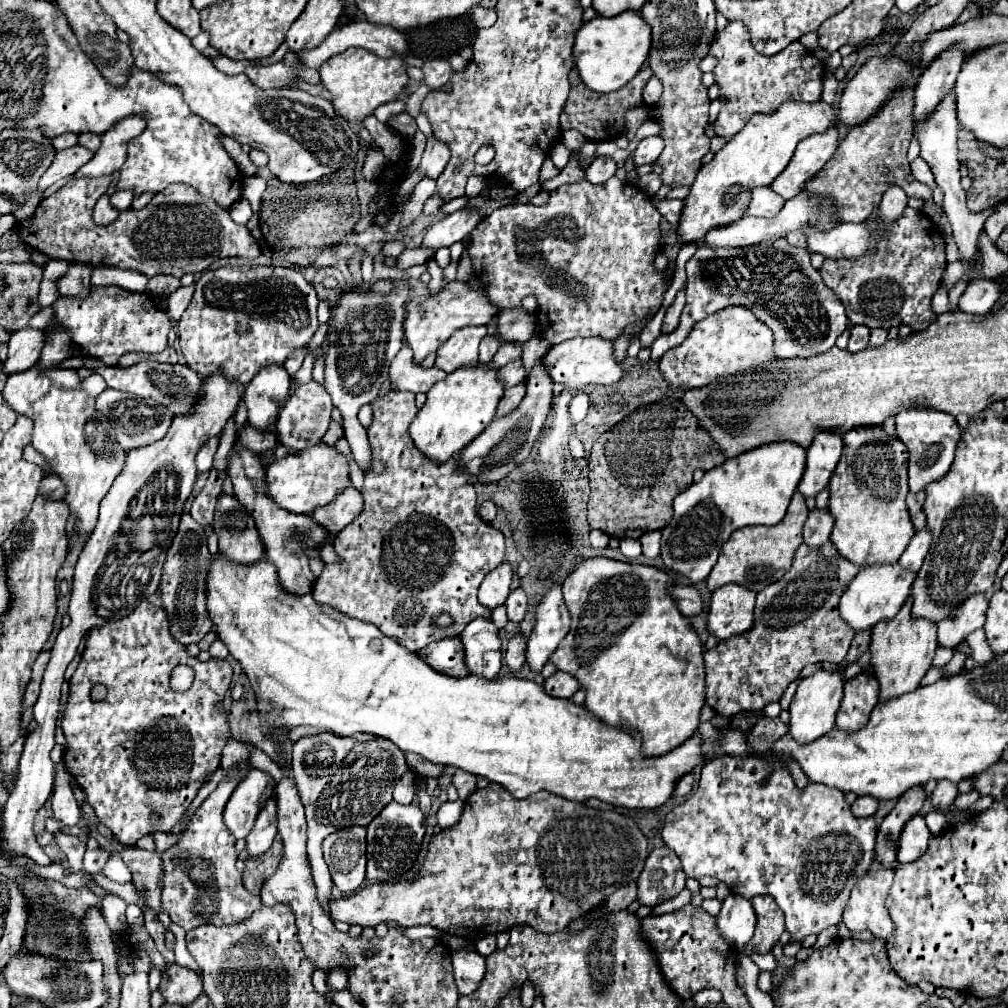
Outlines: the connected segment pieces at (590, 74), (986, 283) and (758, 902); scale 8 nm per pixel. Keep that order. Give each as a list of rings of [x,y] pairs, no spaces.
[[[623,11],[615,17],[593,17],[583,23],[575,35],[573,61],[579,75],[595,93],[611,93],[621,89],[629,79],[637,75],[651,47],[651,29],[635,11]]]
[[[977,279],[969,285],[969,289],[965,289],[965,295],[961,295],[959,309],[963,313],[985,315],[997,303],[999,293],[1001,293],[1001,287],[991,279]]]
[[[771,895],[753,897],[751,905],[757,913],[757,929],[753,939],[747,943],[747,953],[767,955],[773,951],[773,945],[785,931],[785,917]]]

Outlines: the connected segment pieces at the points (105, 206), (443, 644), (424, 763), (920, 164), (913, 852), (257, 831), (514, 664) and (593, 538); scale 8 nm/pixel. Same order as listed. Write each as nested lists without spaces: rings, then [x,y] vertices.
[[[103,195],[103,197],[97,201],[95,209],[93,209],[93,221],[96,225],[108,225],[113,222],[113,219],[117,219],[117,215],[119,215],[119,211],[115,211],[115,209],[111,207],[107,195]]]
[[[459,637],[441,639],[437,643],[431,643],[429,647],[425,647],[425,651],[419,651],[417,655],[425,663],[429,663],[435,671],[441,671],[449,677],[467,675],[467,669],[463,663],[463,645]]]
[[[405,753],[405,757],[407,757],[407,767],[411,767],[411,771],[413,771],[415,775],[423,777],[423,779],[429,779],[429,777],[439,779],[439,777],[443,775],[443,771],[445,771],[445,767],[435,765],[435,763],[429,763],[429,761],[427,761],[427,759],[423,759],[421,755]]]
[[[917,157],[913,163],[911,163],[911,173],[913,173],[913,177],[919,181],[919,183],[923,183],[923,185],[927,185],[927,187],[935,187],[935,179],[933,179],[933,173],[929,171],[929,165],[921,159],[921,157]]]
[[[915,815],[903,829],[901,839],[899,839],[899,853],[897,859],[901,863],[911,863],[915,859],[919,859],[921,855],[927,853],[929,849],[929,839],[931,839],[931,831],[925,825],[925,819],[921,815]]]
[[[275,795],[265,803],[265,811],[259,813],[253,831],[247,835],[245,851],[249,853],[249,859],[257,859],[257,855],[263,855],[273,845],[273,839],[277,835],[277,809],[275,809]]]
[[[515,637],[509,641],[507,653],[505,653],[505,663],[513,673],[525,665],[525,641],[523,641],[523,637]]]
[[[593,529],[589,535],[590,544],[595,549],[607,547],[609,539],[610,537],[599,529]]]

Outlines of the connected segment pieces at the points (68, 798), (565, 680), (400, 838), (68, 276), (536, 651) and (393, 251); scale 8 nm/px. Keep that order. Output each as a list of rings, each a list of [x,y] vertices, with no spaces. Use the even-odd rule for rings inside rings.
[[[57,765],[57,783],[55,783],[55,791],[53,791],[53,815],[57,821],[65,823],[67,827],[75,827],[81,819],[81,809],[79,803],[71,791],[71,777],[65,771],[63,765]]]
[[[557,671],[557,673],[553,673],[551,677],[545,679],[543,689],[545,689],[551,697],[569,699],[569,697],[577,691],[577,679],[575,679],[573,675],[569,675],[569,673]]]
[[[391,801],[389,805],[385,805],[381,815],[377,815],[377,819],[367,825],[367,879],[395,881],[405,871],[409,871],[421,849],[425,827],[425,817],[415,803],[399,805]]]
[[[71,263],[69,271],[55,281],[57,289],[61,295],[73,295],[73,297],[83,297],[89,293],[89,277],[91,277],[91,265],[81,265],[81,263]]]
[[[553,581],[549,591],[537,603],[535,627],[527,641],[527,663],[535,673],[541,671],[549,655],[557,649],[559,641],[567,635],[569,625],[571,619],[563,601],[561,585]]]
[[[389,241],[381,247],[379,255],[385,255],[385,257],[397,257],[401,251],[405,249],[405,243],[403,241]]]

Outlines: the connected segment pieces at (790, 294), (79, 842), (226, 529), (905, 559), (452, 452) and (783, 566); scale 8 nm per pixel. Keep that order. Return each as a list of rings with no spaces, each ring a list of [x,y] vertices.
[[[777,239],[773,243],[759,243],[757,247],[737,247],[737,249],[701,247],[687,261],[685,269],[687,269],[687,305],[683,309],[681,323],[671,335],[659,335],[655,339],[655,343],[651,345],[653,359],[661,359],[665,351],[679,345],[697,321],[727,305],[743,305],[751,309],[763,323],[767,323],[775,333],[775,355],[781,359],[813,357],[825,353],[835,345],[837,337],[849,327],[845,305],[841,303],[841,299],[837,299],[837,295],[833,295],[833,291],[829,291],[829,287],[825,287],[821,273],[811,265],[809,251],[791,247],[787,239]]]
[[[57,831],[57,833],[55,833],[55,843],[57,843],[59,849],[65,853],[71,871],[73,871],[73,873],[83,871],[81,859],[83,859],[83,853],[85,853],[85,839],[81,839],[81,837],[71,837],[71,835],[63,833],[63,831]]]
[[[219,495],[213,527],[219,537],[219,555],[225,559],[237,565],[253,565],[263,559],[263,541],[255,523],[233,495]]]
[[[921,529],[913,535],[911,543],[907,545],[907,551],[901,555],[899,559],[899,565],[909,569],[909,571],[919,571],[921,569],[921,563],[929,551],[929,543],[931,543],[931,533],[927,529]]]
[[[485,365],[463,367],[447,375],[447,379],[435,383],[427,393],[425,405],[419,409],[417,417],[409,425],[409,435],[415,447],[427,459],[435,463],[447,463],[457,457],[491,421],[499,399],[503,397],[503,387],[497,381],[497,373]]]
[[[795,493],[791,499],[791,505],[787,509],[787,515],[781,523],[777,523],[773,527],[749,525],[749,527],[741,527],[741,529],[733,531],[729,541],[721,547],[717,565],[711,569],[711,573],[707,577],[707,589],[715,591],[727,583],[737,583],[737,585],[757,593],[757,591],[765,589],[767,585],[775,583],[777,579],[781,579],[789,571],[797,547],[803,543],[801,529],[805,525],[807,513],[809,511],[805,507],[805,497],[801,493]]]

